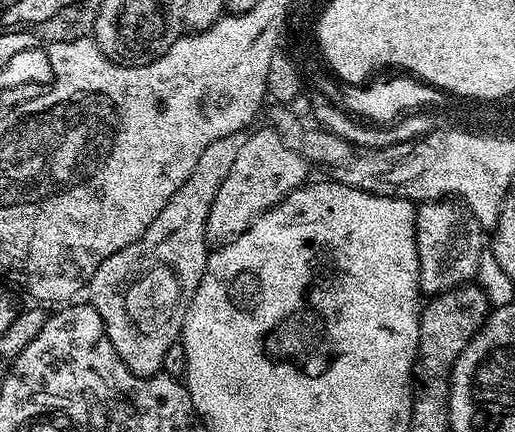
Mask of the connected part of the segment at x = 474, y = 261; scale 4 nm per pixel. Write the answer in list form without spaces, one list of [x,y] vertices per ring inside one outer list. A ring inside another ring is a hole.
[[[422,201],[417,206],[415,240],[419,252],[419,284],[422,295],[443,294],[476,279],[479,260],[487,250],[486,235],[484,238],[481,233],[483,227],[473,214],[456,201]]]

